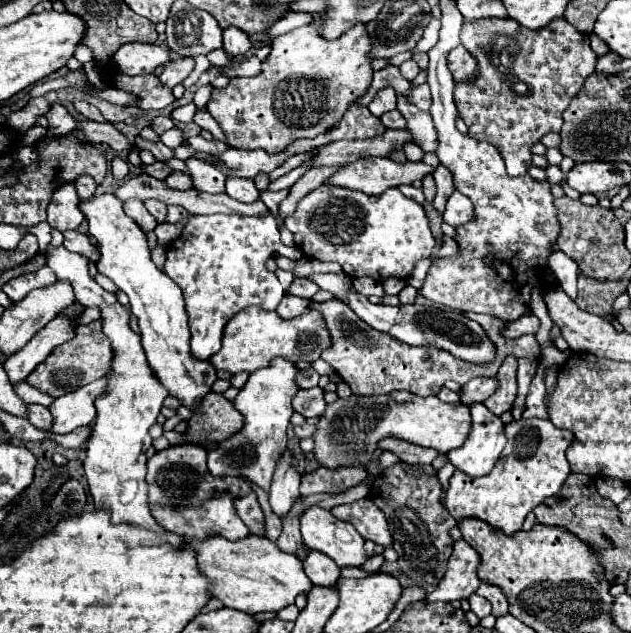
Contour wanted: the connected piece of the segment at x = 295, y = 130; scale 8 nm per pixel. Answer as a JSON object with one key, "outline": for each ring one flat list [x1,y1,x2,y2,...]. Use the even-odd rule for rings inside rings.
{"outline":[[313,20,311,24,295,28,273,40,271,54,263,62,259,76,233,78,227,88,213,90,207,102,207,110,221,126,229,146,247,150,263,148,271,154,281,152,297,138,315,138,317,134,335,128,341,122,347,106,365,96,373,80,373,60,369,58,371,46,373,44,369,42,365,26,353,26,351,30,341,34,341,38,327,40,321,38,321,22]]}

